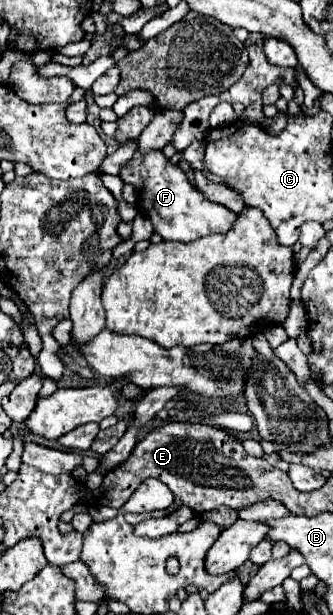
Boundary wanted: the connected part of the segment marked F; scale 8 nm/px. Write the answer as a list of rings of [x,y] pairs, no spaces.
[[[135,149],[133,157],[121,167],[119,177],[135,187],[137,209],[145,213],[145,217],[149,217],[149,221],[153,223],[153,231],[157,231],[163,239],[187,243],[213,233],[225,233],[237,219],[237,215],[227,207],[205,199],[203,193],[189,183],[183,169],[179,165],[173,165],[163,155],[163,151],[141,153],[139,149]]]

